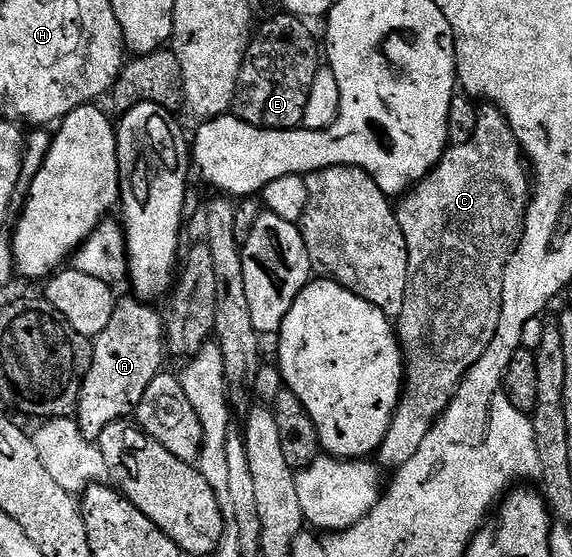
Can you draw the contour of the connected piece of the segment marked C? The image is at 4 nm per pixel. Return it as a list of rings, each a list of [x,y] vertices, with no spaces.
[[[485,107],[477,114],[475,135],[471,135],[471,139],[467,143],[446,149],[444,155],[441,156],[440,163],[396,202],[397,222],[403,231],[403,239],[407,239],[409,282],[407,283],[407,291],[403,299],[403,307],[395,318],[395,332],[403,358],[401,401],[397,404],[397,410],[393,412],[391,427],[387,427],[387,435],[375,454],[376,464],[382,470],[399,470],[403,467],[403,463],[409,462],[415,456],[415,451],[419,451],[419,446],[423,443],[423,439],[427,439],[427,431],[431,431],[433,424],[441,418],[442,413],[451,403],[453,394],[461,386],[461,380],[465,378],[467,371],[471,367],[475,367],[475,363],[479,363],[479,355],[483,355],[483,351],[487,351],[491,339],[495,339],[495,331],[499,327],[501,300],[503,299],[503,275],[505,274],[507,263],[512,259],[513,252],[516,251],[517,245],[521,241],[521,231],[525,227],[525,211],[529,204],[530,196],[531,177],[527,172],[527,158],[521,152],[521,144],[515,139],[515,131],[511,131],[507,119],[500,111],[492,107]]]

